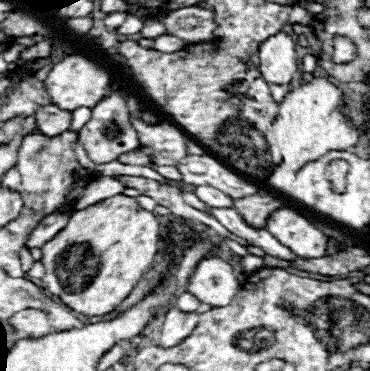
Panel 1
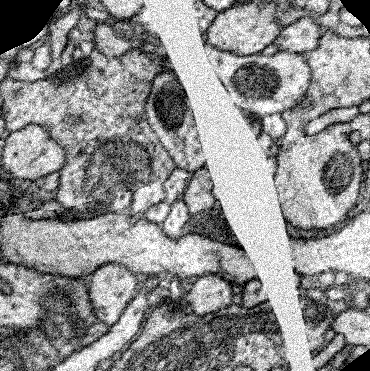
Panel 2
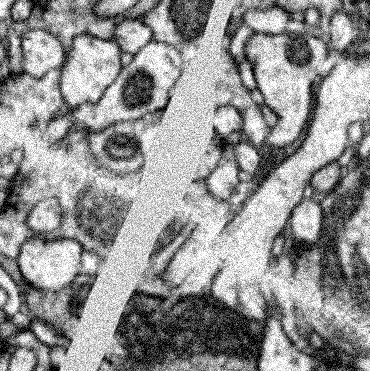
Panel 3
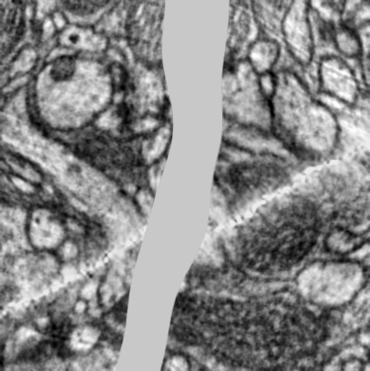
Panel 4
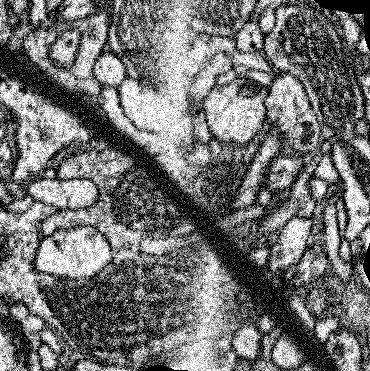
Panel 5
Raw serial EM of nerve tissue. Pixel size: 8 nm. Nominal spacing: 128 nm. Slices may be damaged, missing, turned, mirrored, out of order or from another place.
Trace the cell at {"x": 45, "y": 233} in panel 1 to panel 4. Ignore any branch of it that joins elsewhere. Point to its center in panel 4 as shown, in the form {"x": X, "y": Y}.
{"x": 84, "y": 40}

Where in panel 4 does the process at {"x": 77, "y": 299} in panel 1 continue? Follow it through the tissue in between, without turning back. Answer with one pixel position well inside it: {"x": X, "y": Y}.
{"x": 74, "y": 89}

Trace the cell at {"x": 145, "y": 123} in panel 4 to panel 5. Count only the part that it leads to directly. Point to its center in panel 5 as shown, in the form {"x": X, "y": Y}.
{"x": 198, "y": 153}

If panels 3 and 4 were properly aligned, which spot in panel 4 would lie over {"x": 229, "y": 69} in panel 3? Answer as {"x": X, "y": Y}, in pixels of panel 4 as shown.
{"x": 141, "y": 78}

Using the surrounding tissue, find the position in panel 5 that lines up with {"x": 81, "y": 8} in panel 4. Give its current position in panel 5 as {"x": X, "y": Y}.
{"x": 231, "y": 21}

